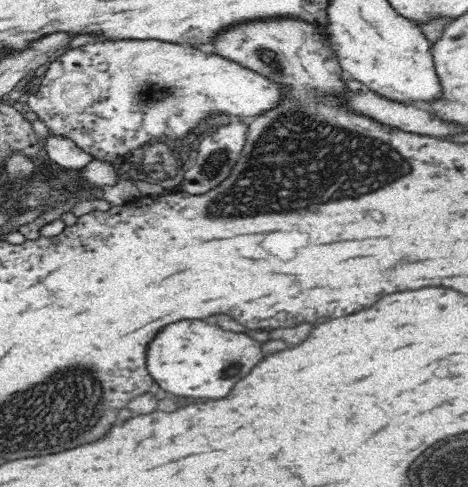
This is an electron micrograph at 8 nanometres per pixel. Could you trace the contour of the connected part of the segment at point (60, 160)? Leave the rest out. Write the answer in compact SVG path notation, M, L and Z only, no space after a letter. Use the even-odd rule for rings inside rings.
M50 131L45 135L42 143L43 157L51 163L58 163L62 168L84 168L94 156L80 149L70 140L70 137L58 136Z

